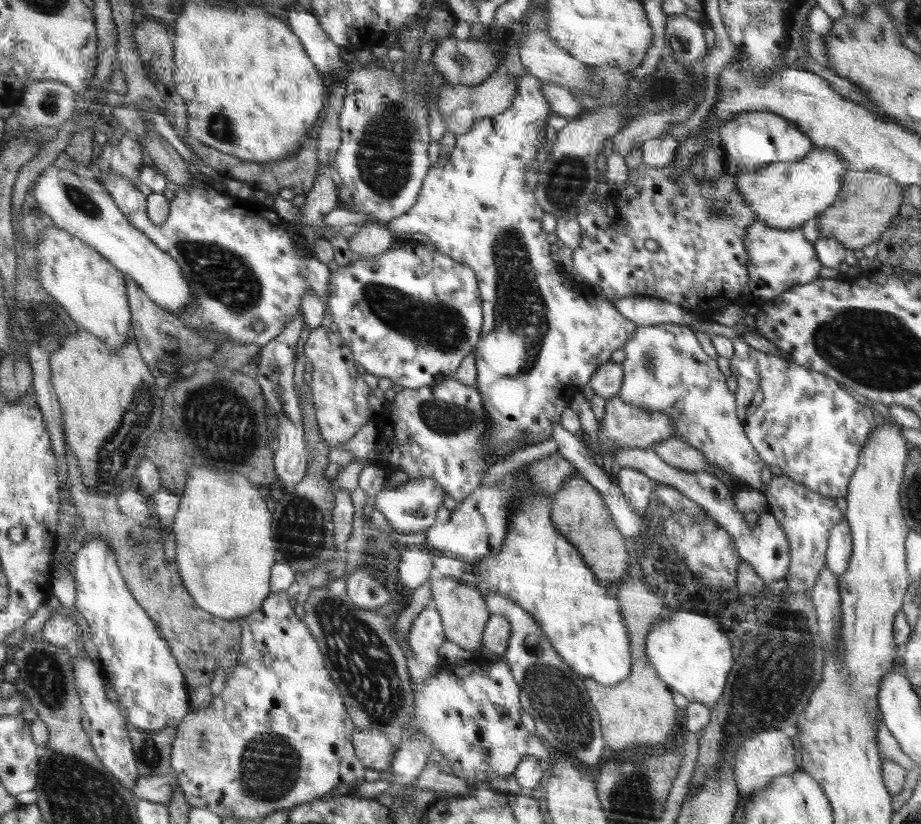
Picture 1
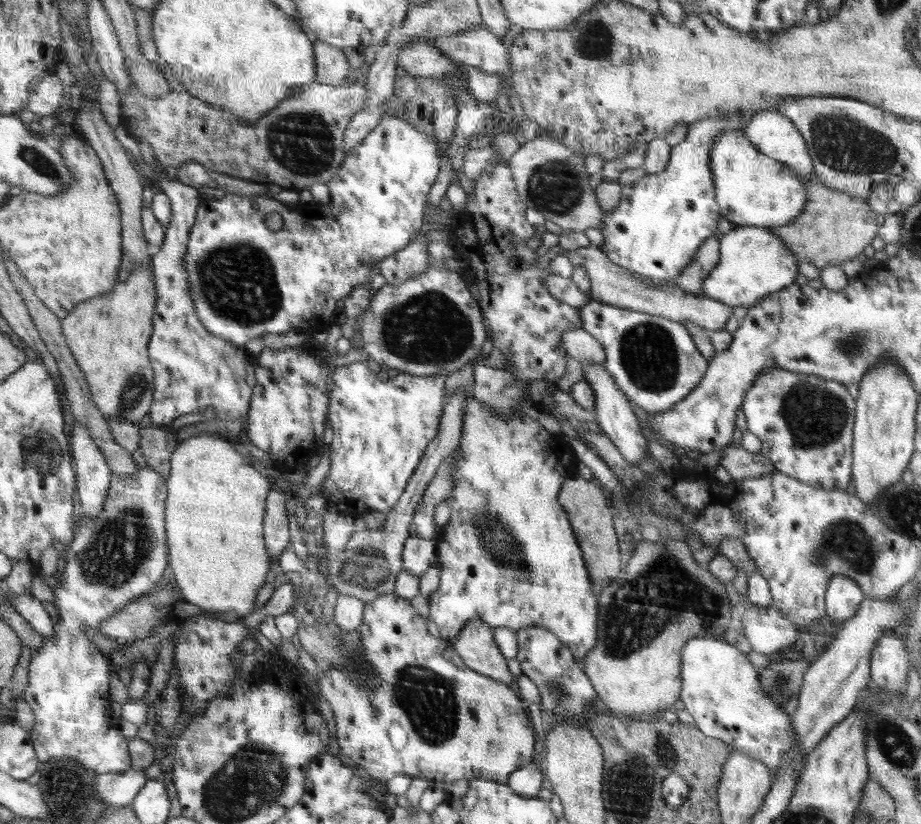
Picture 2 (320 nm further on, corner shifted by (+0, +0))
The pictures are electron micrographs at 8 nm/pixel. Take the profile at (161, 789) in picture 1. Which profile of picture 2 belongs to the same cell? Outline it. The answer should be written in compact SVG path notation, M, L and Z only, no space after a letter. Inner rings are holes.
M142 769L106 773L97 776L93 790L95 790L95 796L101 798L104 804L110 804L112 807L126 807L131 805L147 780L148 777L144 775Z

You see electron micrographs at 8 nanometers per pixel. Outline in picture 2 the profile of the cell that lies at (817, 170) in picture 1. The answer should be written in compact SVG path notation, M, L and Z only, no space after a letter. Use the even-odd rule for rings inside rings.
M743 129L727 130L715 138L712 148L713 182L717 184L717 203L730 222L742 226L781 227L788 225L805 208L809 196L809 183L791 170L786 163L762 154L750 142Z

